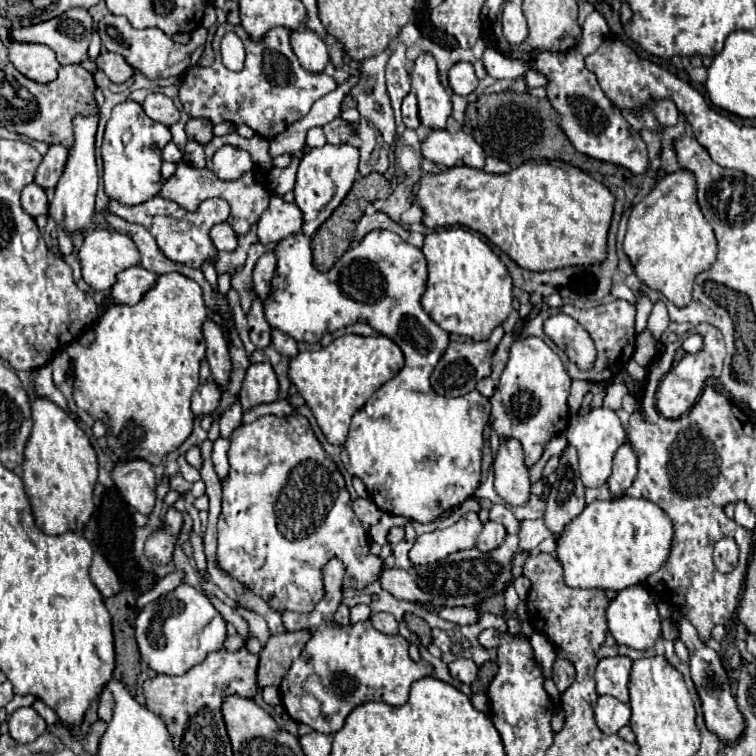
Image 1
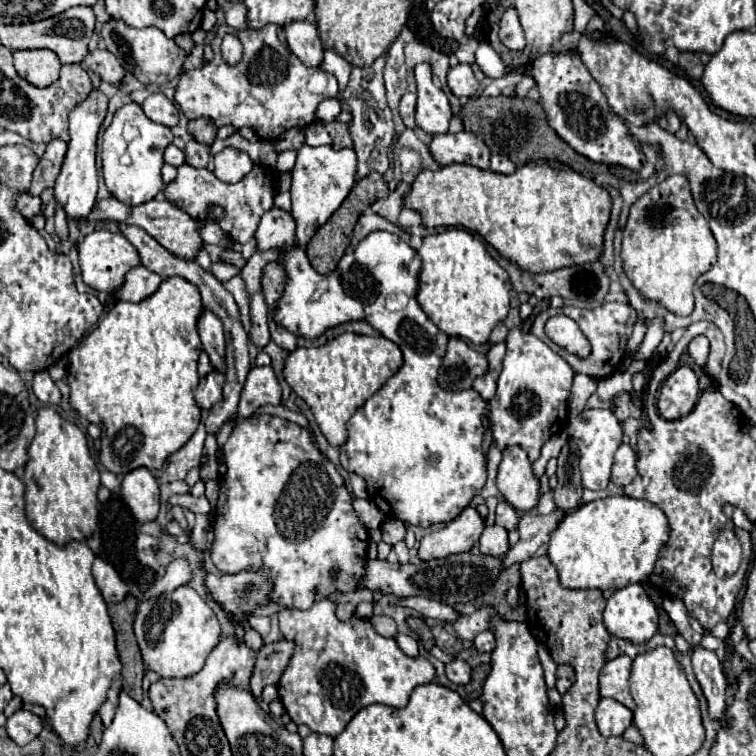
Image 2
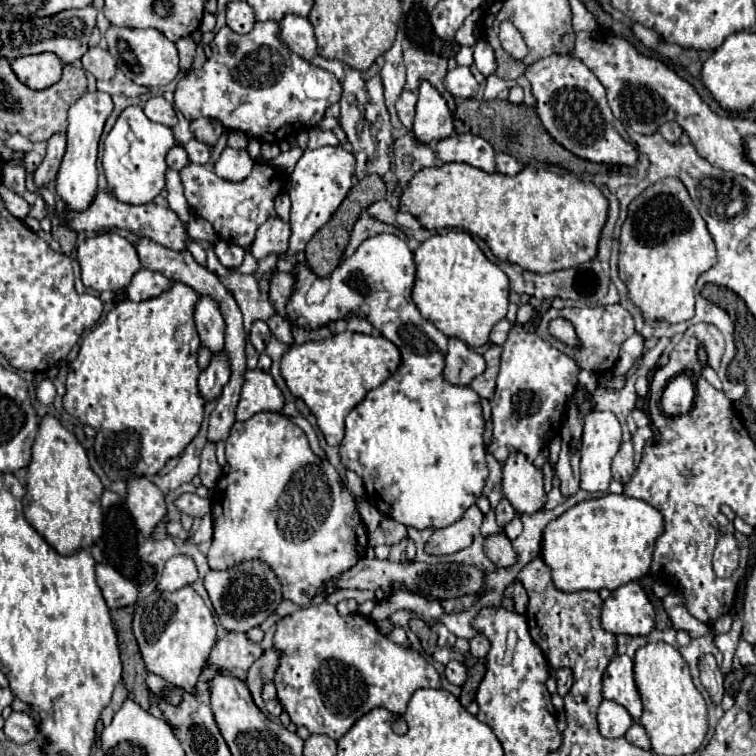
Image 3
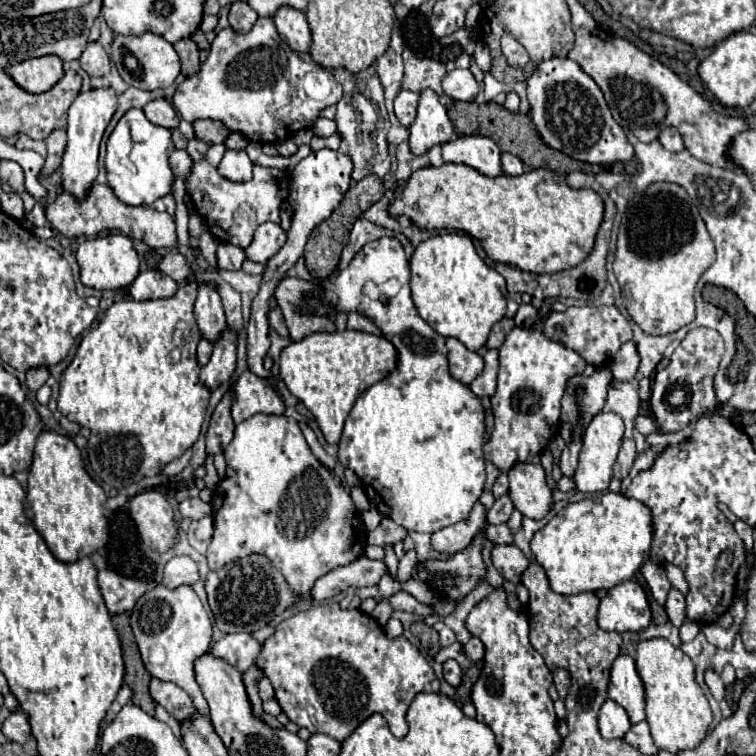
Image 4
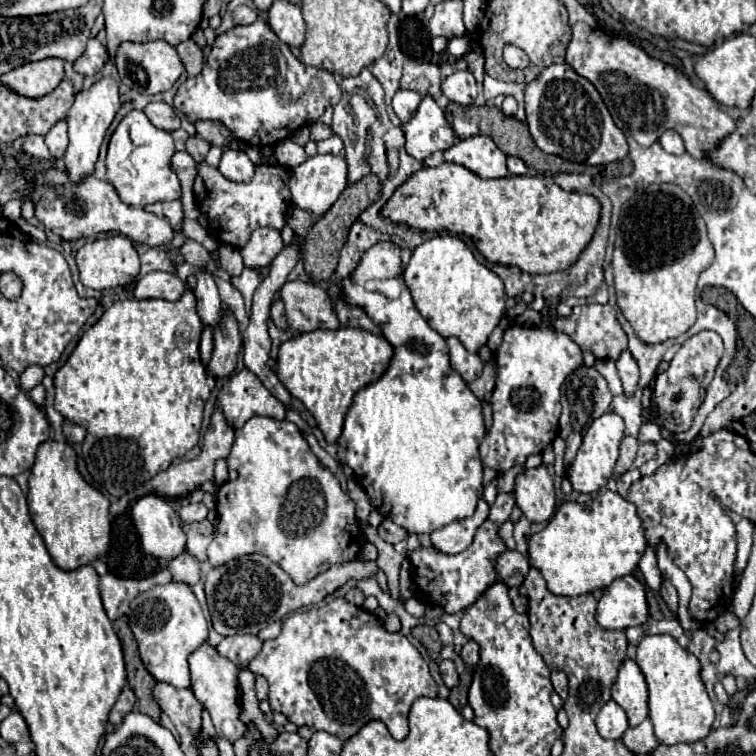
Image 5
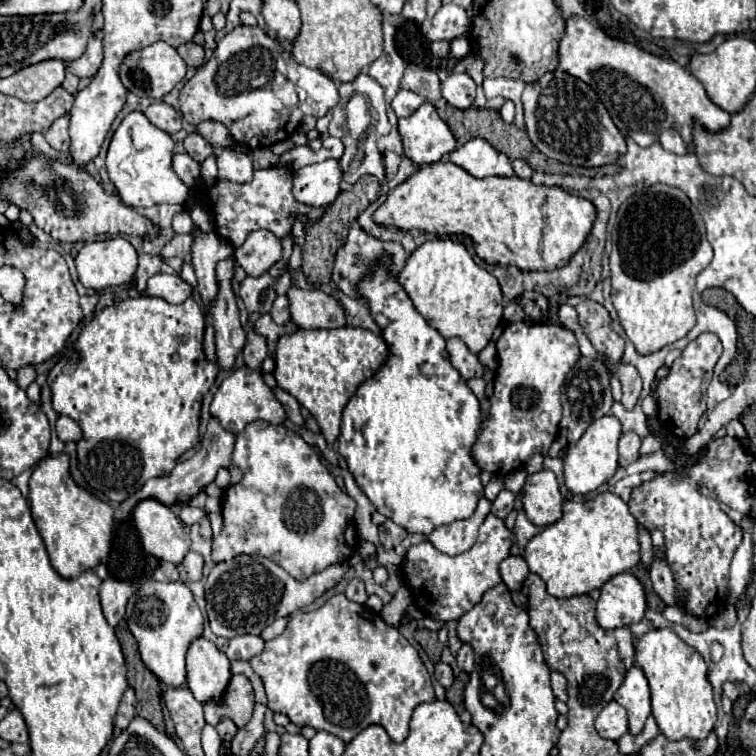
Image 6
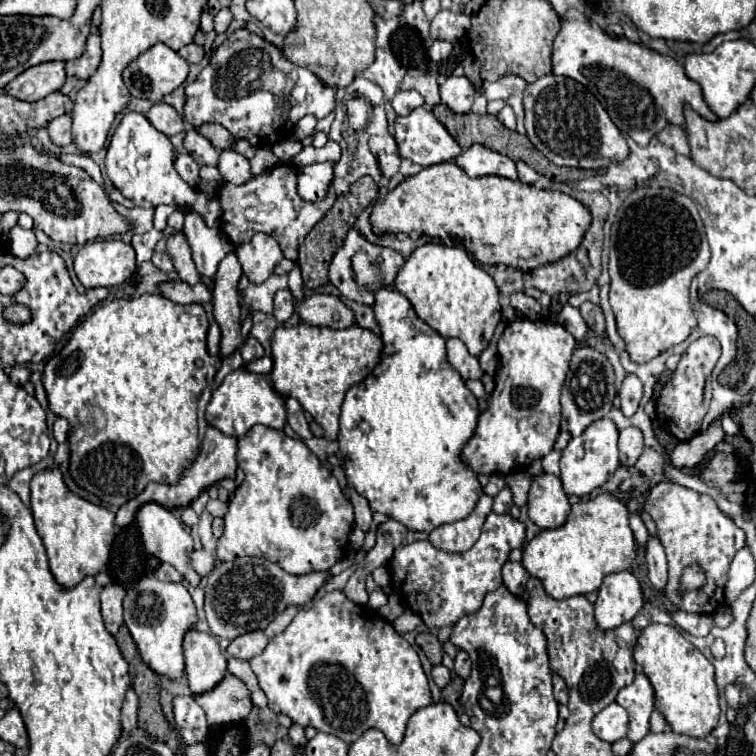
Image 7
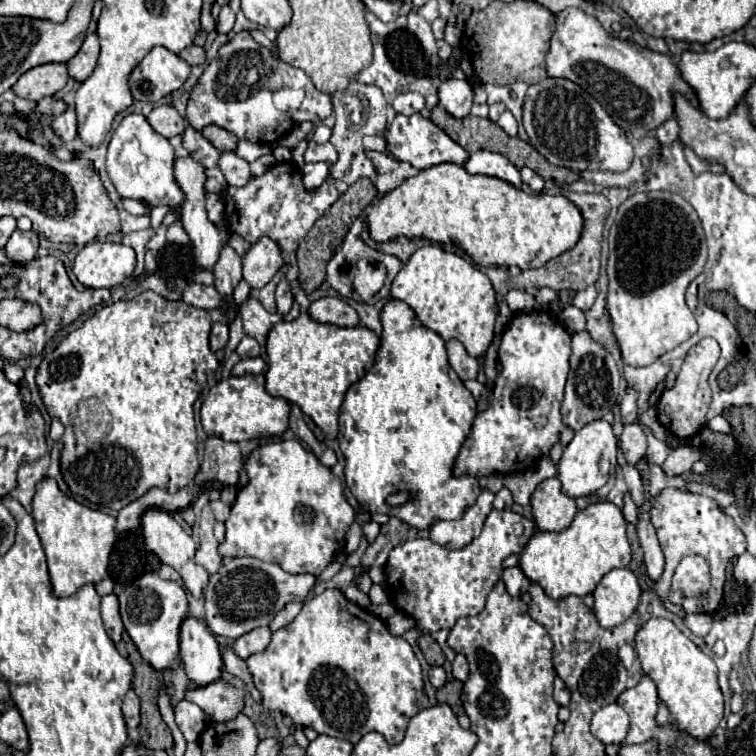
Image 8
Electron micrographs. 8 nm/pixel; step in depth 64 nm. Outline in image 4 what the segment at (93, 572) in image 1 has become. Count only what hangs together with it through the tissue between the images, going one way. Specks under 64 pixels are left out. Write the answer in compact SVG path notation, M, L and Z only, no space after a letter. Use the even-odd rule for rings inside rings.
M112 570L98 572L98 586L110 614L132 610L132 604L136 604L136 600L146 592L146 584L148 582L144 580L124 578Z

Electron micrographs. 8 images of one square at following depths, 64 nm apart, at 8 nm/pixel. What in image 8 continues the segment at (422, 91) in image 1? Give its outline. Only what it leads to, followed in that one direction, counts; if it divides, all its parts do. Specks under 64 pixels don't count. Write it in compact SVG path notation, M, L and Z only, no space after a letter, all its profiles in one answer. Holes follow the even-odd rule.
M420 112L412 114L412 116L398 114L394 118L394 122L390 124L390 130L386 132L386 140L388 140L388 148L394 158L398 158L402 162L410 162L418 170L424 170L424 168L430 168L430 166L436 166L442 162L464 164L464 160L468 160L468 152L460 144L456 144L442 128L438 128L430 118L422 116Z

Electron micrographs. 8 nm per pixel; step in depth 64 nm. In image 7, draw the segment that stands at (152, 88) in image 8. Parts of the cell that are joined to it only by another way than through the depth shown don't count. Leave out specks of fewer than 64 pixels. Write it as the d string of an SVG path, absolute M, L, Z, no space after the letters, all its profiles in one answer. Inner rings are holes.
M154 44L134 58L122 72L124 84L134 98L160 102L188 76L188 62L166 44Z

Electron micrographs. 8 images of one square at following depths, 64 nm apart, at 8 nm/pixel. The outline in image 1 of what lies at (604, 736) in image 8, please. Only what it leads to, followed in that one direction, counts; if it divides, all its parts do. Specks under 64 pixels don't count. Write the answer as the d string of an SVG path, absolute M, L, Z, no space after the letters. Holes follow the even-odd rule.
M598 696L594 712L596 724L604 734L616 734L630 720L630 706L622 704L614 696Z

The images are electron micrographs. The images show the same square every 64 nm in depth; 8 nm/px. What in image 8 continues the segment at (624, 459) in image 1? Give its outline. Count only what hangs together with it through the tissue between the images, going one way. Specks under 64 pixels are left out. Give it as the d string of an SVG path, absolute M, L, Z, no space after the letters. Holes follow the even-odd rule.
M626 424L620 436L620 448L628 464L636 464L646 454L646 434L638 424Z

